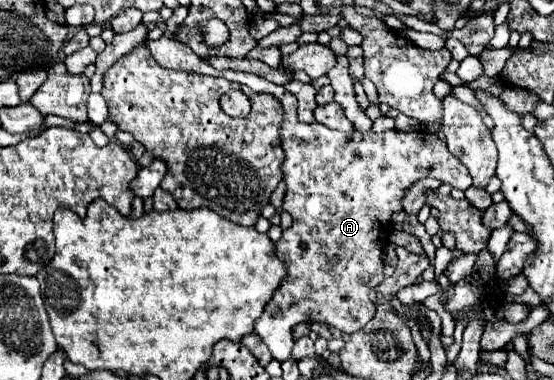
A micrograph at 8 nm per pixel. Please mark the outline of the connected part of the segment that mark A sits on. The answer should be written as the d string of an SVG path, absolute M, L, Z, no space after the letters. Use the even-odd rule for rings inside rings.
M161 37L157 41L147 39L149 51L153 59L167 69L179 69L179 71L191 71L191 73L203 73L203 75L213 75L213 77L223 77L241 85L247 85L253 91L259 93L269 93L281 101L285 119L281 125L281 147L285 151L285 163L283 163L283 179L287 183L287 193L283 199L283 209L291 213L293 225L283 231L281 239L277 241L277 251L275 255L285 263L287 267L287 277L281 281L277 291L273 293L271 301L265 305L265 313L261 319L255 321L255 333L263 339L263 343L269 347L273 357L277 361L285 361L291 357L293 349L293 339L289 339L289 333L293 325L297 323L327 323L341 333L355 333L363 329L375 315L375 307L369 299L369 289L379 285L383 281L383 249L387 241L377 241L377 229L385 229L387 221L391 219L393 213L403 211L403 197L405 191L415 185L419 179L425 177L435 177L441 183L447 183L455 189L469 189L471 187L471 177L457 161L445 141L441 141L435 133L429 131L397 131L389 129L383 133L375 131L353 131L349 137L347 133L327 129L321 123L299 123L297 121L297 109L293 99L285 99L289 91L285 87L269 83L267 79L255 75L255 73L237 73L237 71L217 71L209 63L205 63L201 57L197 57L189 45L171 39L171 37Z

